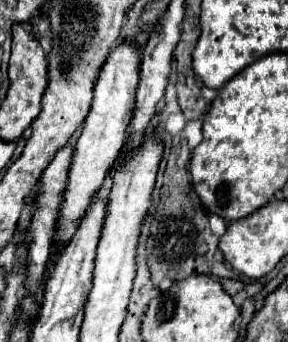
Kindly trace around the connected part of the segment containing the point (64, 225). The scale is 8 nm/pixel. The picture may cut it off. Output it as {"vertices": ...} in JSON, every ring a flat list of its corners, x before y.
{"vertices":[[121,42,111,52,105,66,101,68,101,74,99,74,99,80,95,86,95,98,93,98,91,112,85,118,85,126,73,148,73,158,69,164,63,200,59,206,59,220,55,226,53,250,51,250,49,262,73,238,83,214,87,212,87,208,91,204,91,198,103,186,109,168,115,164,115,158,119,156,119,150,123,148,123,140,127,140,127,124,131,120,131,112,135,106,135,100,133,100,135,88,139,82,139,58,141,58,141,52,133,42]]}

